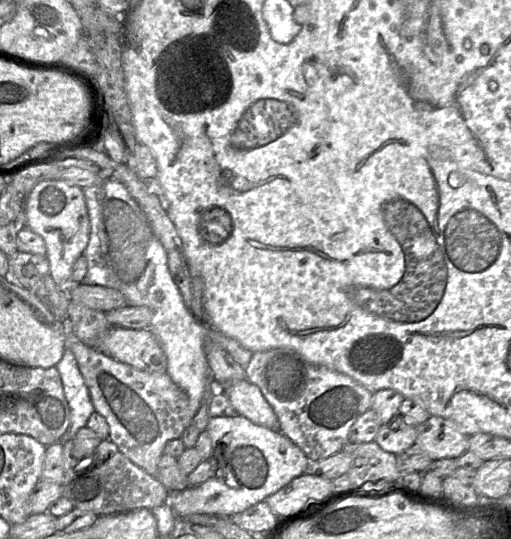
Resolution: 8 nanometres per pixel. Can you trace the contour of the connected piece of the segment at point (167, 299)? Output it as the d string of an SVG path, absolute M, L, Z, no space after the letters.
M102 179L102 182L82 189L90 221L89 242L83 253L87 260L87 273L82 283L117 289L124 296L128 307L144 306L153 311L151 325L147 329L156 336L166 355L166 372L171 380L187 394L190 409L196 414L200 408L204 392L207 390L207 384L212 380L204 344L206 342L219 344L244 370L253 353L244 348L237 340L215 329L210 329L192 315L172 279L168 269L166 252L155 236L148 217L121 182L115 179Z

